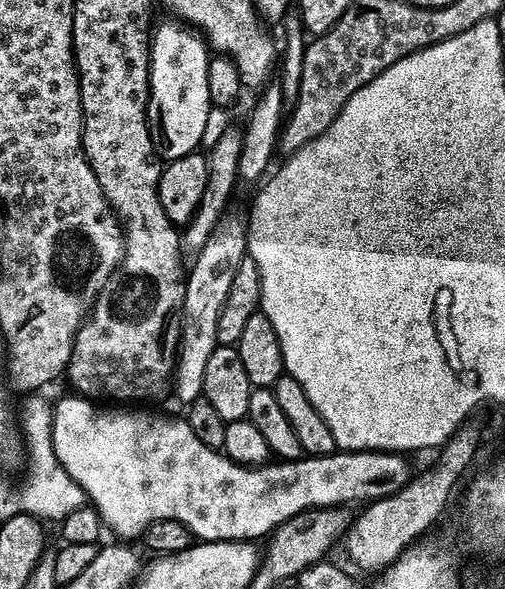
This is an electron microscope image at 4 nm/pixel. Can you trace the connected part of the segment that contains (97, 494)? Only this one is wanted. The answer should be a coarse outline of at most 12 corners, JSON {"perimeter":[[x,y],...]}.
{"perimeter":[[54,404],[55,460],[123,541],[263,541],[413,480],[394,451],[244,467],[190,422]]}

